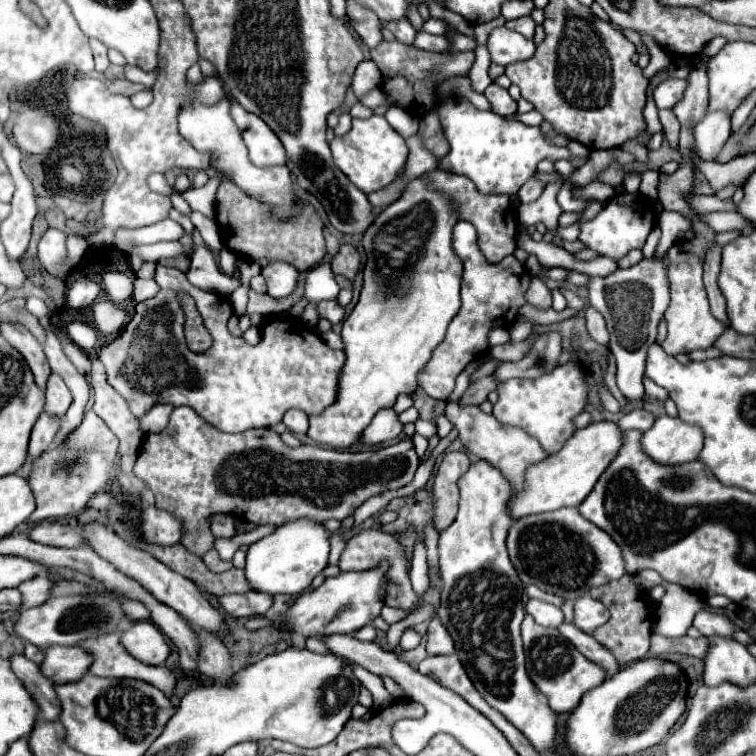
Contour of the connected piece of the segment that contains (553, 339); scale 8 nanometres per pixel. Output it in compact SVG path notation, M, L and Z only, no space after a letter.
M558 332L536 334L528 354L514 362L500 362L494 370L494 378L504 382L508 378L538 378L550 374L558 366L558 358L562 354L562 336Z

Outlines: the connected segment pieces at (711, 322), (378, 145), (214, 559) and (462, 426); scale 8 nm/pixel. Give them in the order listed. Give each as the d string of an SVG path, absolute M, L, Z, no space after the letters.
M694 236L690 240L678 240L668 252L666 252L666 260L668 260L668 276L670 276L670 294L672 294L672 302L670 308L666 310L666 326L668 326L668 336L662 344L662 348L674 356L680 352L692 352L692 350L702 350L702 348L710 348L716 338L726 330L722 322L718 322L708 306L708 298L706 298L706 290L702 284L702 264L704 264L704 256L710 248L710 242Z
M374 114L368 120L354 118L352 130L340 138L334 138L330 142L330 148L332 148L334 164L364 194L370 194L388 186L398 176L398 172L402 172L408 156L404 138L386 122L384 116L378 116L378 114Z
M210 550L202 560L204 560L204 564L206 564L212 572L226 572L226 570L232 568L232 562L222 562L216 550Z
M450 402L446 404L446 418L454 424L464 448L476 458L486 460L488 464L498 468L504 474L504 478L510 482L512 492L520 492L524 488L524 472L530 464L548 458L546 452L540 448L538 440L534 440L520 428L510 428L500 424L492 414L482 412L478 406L460 406L458 402Z

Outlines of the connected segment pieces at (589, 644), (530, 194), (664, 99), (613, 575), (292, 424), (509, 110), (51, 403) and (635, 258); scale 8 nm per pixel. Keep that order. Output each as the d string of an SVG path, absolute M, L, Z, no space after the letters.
M560 624L558 630L588 658L592 660L594 664L600 664L608 676L616 674L618 672L618 662L614 660L614 656L610 656L610 652L606 652L606 648L602 648L602 644L598 644L590 634L582 632L580 628L576 628L574 624Z
M530 178L530 180L520 188L518 198L520 198L520 202L522 202L522 204L530 204L530 202L534 202L534 200L538 200L538 198L540 198L542 190L544 190L544 184L542 184L542 182L538 182L536 178Z
M666 80L654 90L654 102L658 108L672 108L684 94L686 80Z
M578 508L522 516L510 526L506 544L510 560L526 586L534 584L564 600L586 596L592 588L618 580L626 572L618 544L602 528L588 522Z
M290 410L290 412L286 412L282 422L294 434L306 434L308 432L308 416L302 410Z
M494 82L486 88L486 98L492 104L492 112L496 112L500 116L508 116L508 114L514 114L516 112L516 102L510 98L508 90L500 88Z
M52 372L48 382L46 382L46 406L44 406L44 410L50 412L52 416L64 416L70 404L72 404L72 394L70 394L68 386L64 384L64 380L56 372Z
M630 250L622 260L618 260L618 266L620 266L620 268L630 268L630 266L638 264L642 258L644 258L644 256L642 256L642 250Z

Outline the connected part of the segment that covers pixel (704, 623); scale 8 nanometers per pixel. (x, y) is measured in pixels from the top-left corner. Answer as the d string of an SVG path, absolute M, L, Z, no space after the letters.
M698 612L694 616L694 626L702 632L702 636L714 636L714 634L732 636L734 622L728 620L726 616L718 616L712 612Z

